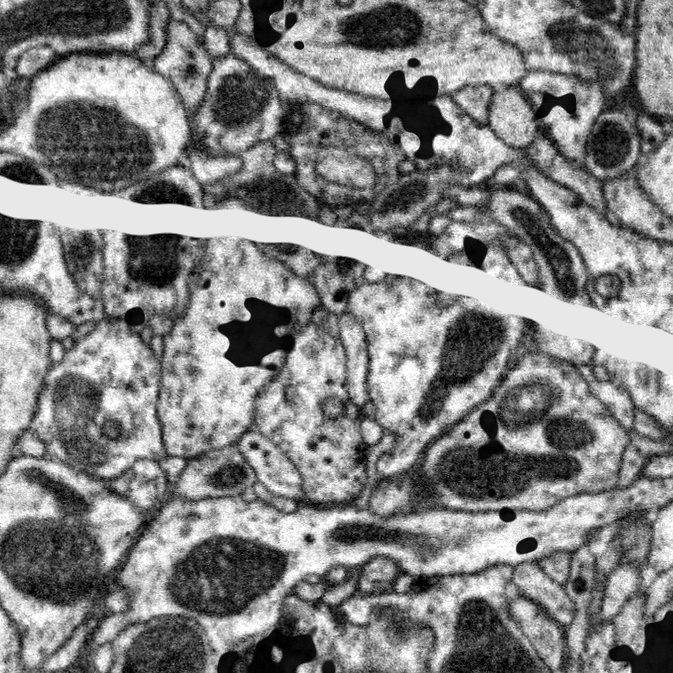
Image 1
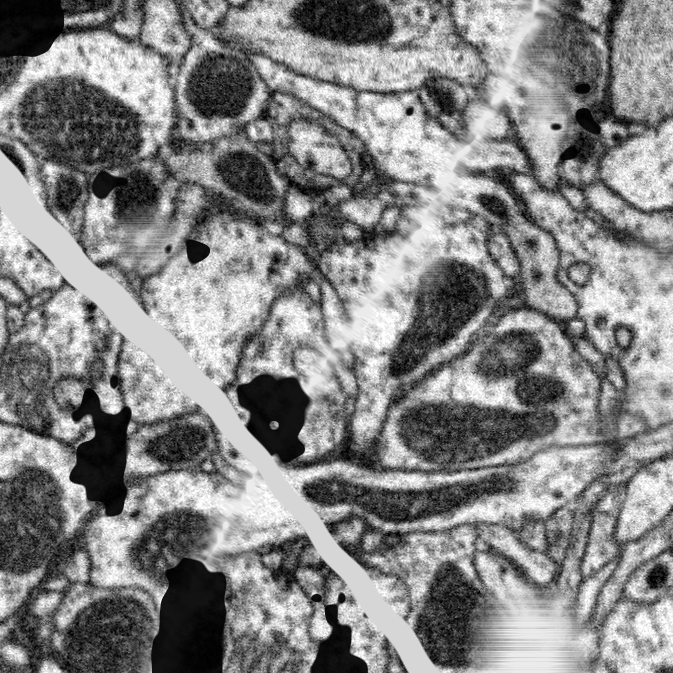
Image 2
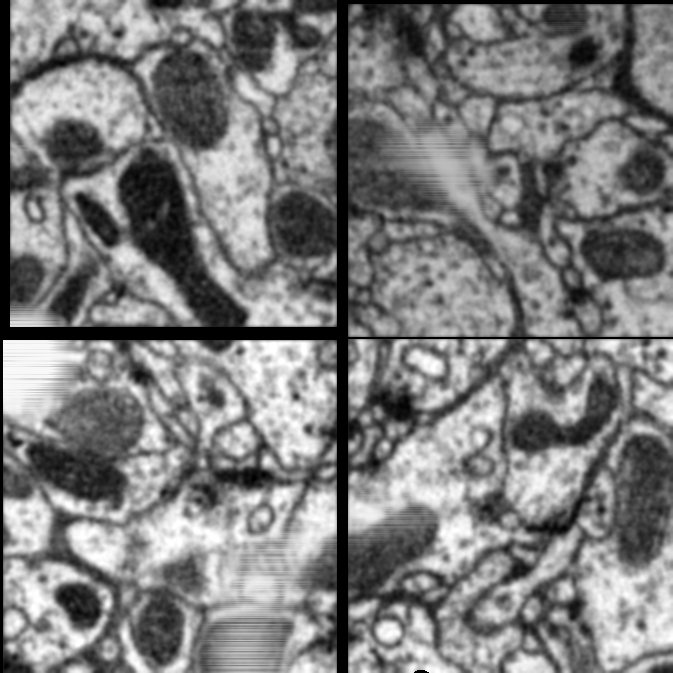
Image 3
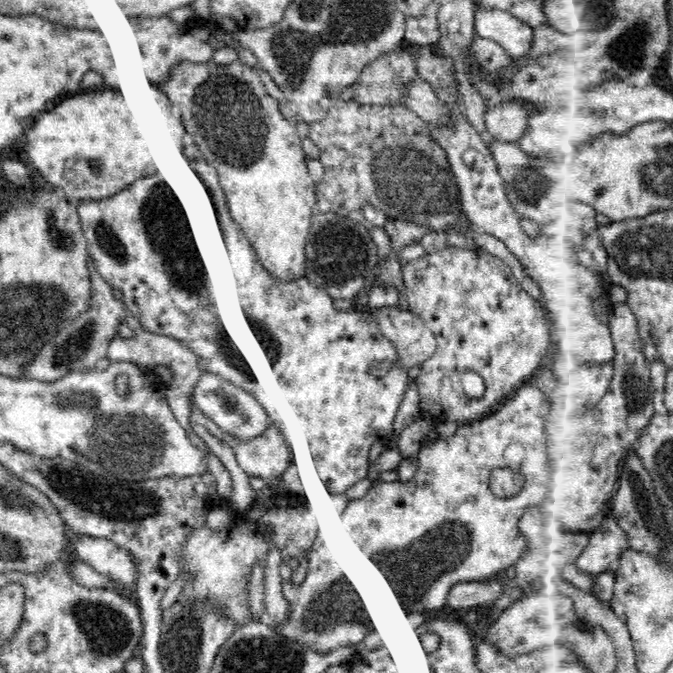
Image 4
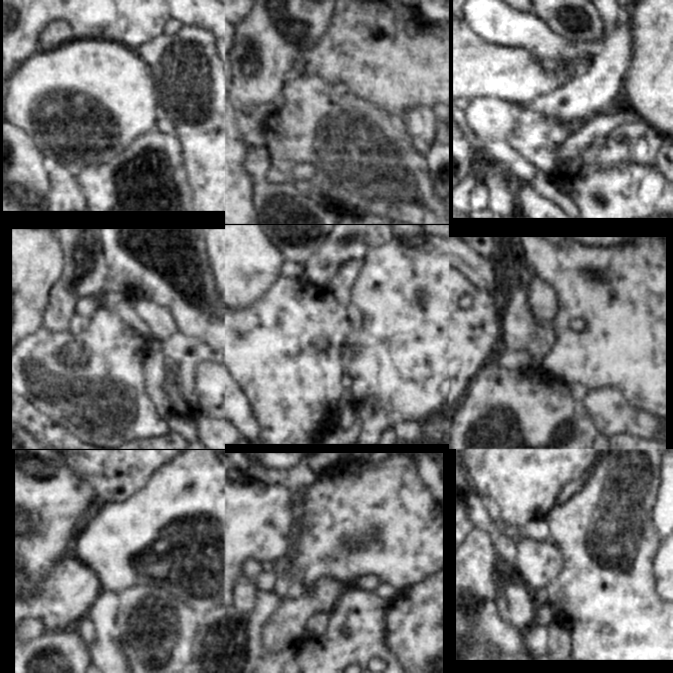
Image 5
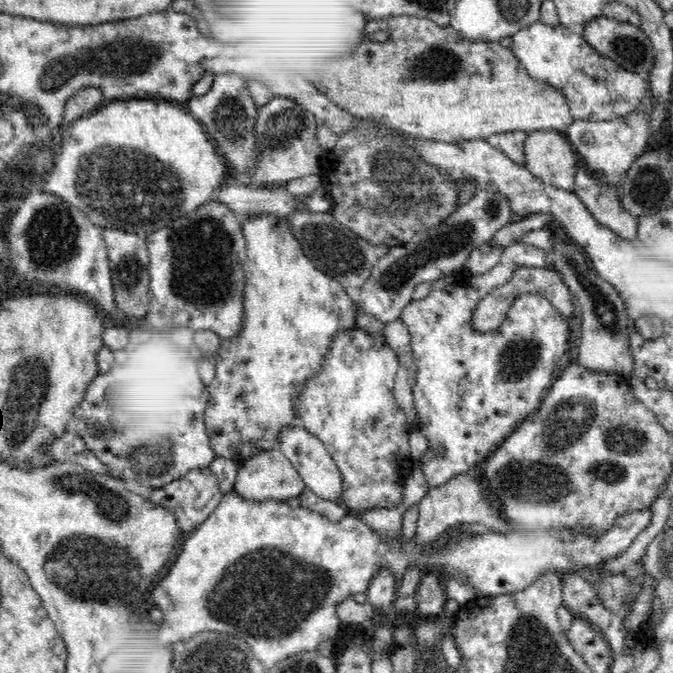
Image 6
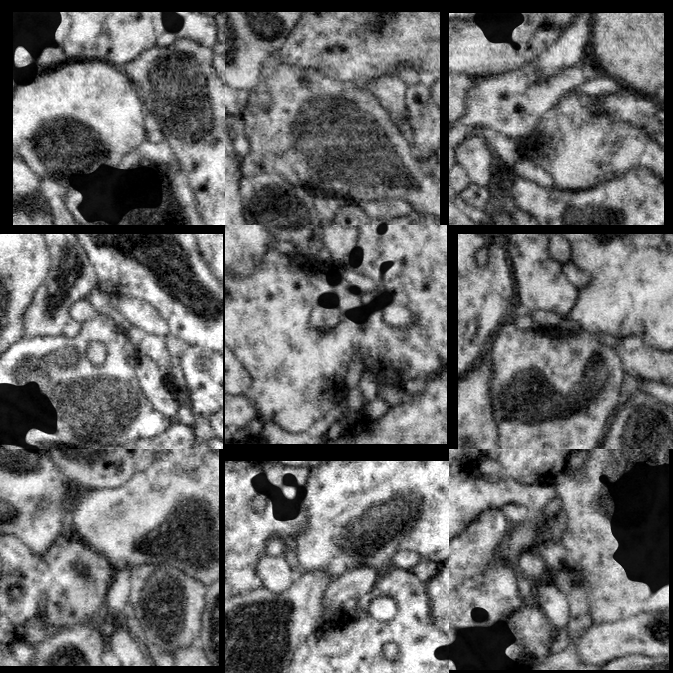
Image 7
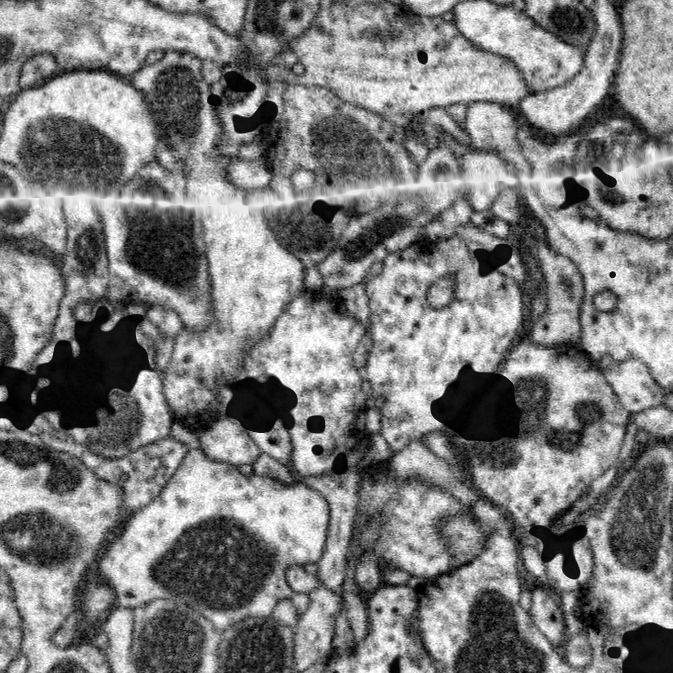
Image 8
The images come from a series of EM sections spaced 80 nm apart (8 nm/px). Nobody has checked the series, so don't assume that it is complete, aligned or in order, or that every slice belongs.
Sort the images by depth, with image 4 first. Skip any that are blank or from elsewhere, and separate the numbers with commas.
4, 3, 7, 5, 8, 6, 1, 2

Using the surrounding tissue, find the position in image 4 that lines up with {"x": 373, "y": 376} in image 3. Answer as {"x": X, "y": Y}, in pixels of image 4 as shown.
{"x": 407, "y": 392}

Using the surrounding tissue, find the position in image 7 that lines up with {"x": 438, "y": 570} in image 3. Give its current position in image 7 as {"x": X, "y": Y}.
{"x": 432, "y": 546}

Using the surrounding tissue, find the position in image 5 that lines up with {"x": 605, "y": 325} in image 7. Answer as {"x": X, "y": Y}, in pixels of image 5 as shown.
{"x": 582, "y": 378}

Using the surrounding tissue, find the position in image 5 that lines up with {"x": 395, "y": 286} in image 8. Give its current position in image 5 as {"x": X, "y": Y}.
{"x": 380, "y": 281}

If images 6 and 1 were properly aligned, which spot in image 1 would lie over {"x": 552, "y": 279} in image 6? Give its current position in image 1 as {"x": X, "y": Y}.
{"x": 509, "y": 239}

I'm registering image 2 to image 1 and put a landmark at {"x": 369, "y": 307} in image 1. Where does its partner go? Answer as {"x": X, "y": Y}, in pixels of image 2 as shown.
{"x": 344, "y": 268}

